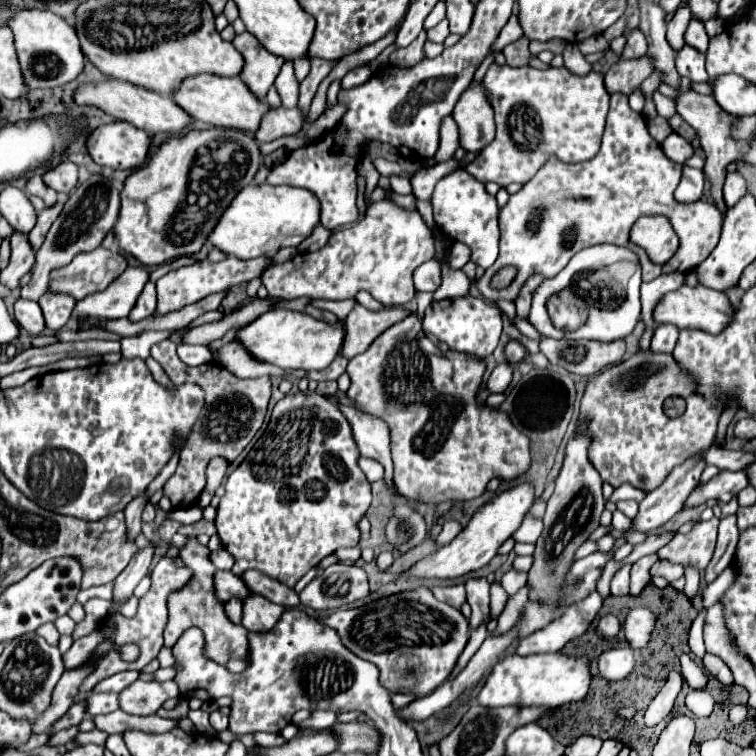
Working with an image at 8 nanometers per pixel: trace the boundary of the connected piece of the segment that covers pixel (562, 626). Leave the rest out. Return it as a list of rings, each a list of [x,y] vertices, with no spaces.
[[[591,591],[579,605],[571,605],[563,617],[555,619],[545,629],[533,633],[531,637],[525,637],[519,641],[517,653],[519,655],[535,655],[535,653],[555,653],[559,651],[567,641],[581,637],[587,631],[587,625],[597,617],[599,609],[603,605],[603,597],[599,591]]]

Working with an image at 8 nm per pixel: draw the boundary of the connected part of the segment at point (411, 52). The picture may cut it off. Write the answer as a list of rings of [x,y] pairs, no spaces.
[[[423,29],[423,33],[419,33],[419,37],[409,47],[393,51],[389,61],[393,65],[397,65],[397,67],[411,67],[411,65],[419,63],[423,59],[423,43],[425,43],[425,39],[427,39],[427,33]]]

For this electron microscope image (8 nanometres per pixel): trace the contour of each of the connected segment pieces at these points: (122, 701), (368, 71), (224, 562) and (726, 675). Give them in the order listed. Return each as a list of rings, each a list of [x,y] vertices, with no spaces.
[[[138,679],[119,693],[119,705],[131,715],[155,715],[171,697],[179,697],[179,689],[173,681],[157,683]]]
[[[361,65],[361,67],[353,69],[353,71],[349,71],[349,73],[341,79],[341,87],[343,87],[343,89],[349,89],[349,87],[353,87],[355,83],[365,83],[371,75],[373,75],[373,69],[371,69],[369,65]]]
[[[223,547],[219,551],[213,551],[211,559],[213,559],[213,565],[217,565],[217,569],[227,569],[229,571],[235,565],[231,553],[227,553],[227,549],[223,549]]]
[[[705,653],[703,657],[703,665],[705,665],[705,671],[719,679],[723,683],[723,687],[731,687],[733,685],[733,675],[731,675],[731,669],[725,665],[725,661],[717,655],[711,655],[711,653]]]

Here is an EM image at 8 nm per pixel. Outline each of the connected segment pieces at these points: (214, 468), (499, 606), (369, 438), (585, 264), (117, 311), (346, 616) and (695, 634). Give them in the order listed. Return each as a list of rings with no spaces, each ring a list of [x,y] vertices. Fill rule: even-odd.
[[[213,457],[209,461],[209,465],[207,465],[207,485],[205,485],[207,493],[215,495],[217,487],[223,483],[227,467],[229,467],[229,461],[225,457]]]
[[[493,581],[491,583],[491,619],[497,619],[499,617],[499,613],[503,611],[503,607],[505,607],[505,601],[507,601],[507,593],[505,593],[505,589],[501,587],[501,583],[499,581]]]
[[[325,395],[333,405],[339,407],[339,411],[347,417],[355,443],[365,457],[375,457],[385,467],[385,481],[393,481],[393,461],[391,461],[391,449],[389,449],[389,425],[365,411],[359,411],[355,407],[341,405],[335,395]]]
[[[607,243],[593,245],[593,247],[579,251],[567,263],[567,267],[561,273],[557,273],[551,279],[545,279],[537,287],[537,291],[533,293],[533,305],[531,305],[529,321],[537,327],[537,331],[543,337],[553,337],[553,339],[571,337],[571,339],[587,339],[587,341],[599,341],[599,343],[625,339],[635,329],[635,325],[641,317],[639,285],[641,285],[641,269],[639,269],[639,261],[637,261],[633,251],[623,249],[619,245],[607,245]],[[561,289],[577,291],[577,295],[581,295],[589,303],[587,323],[583,327],[579,327],[577,331],[571,331],[571,333],[557,331],[551,325],[551,319],[549,319],[547,309],[545,309],[545,301]]]
[[[127,267],[119,277],[111,281],[111,285],[103,291],[91,293],[85,299],[79,299],[71,319],[85,321],[85,319],[123,319],[133,309],[139,293],[143,291],[149,273],[141,267]]]
[[[419,587],[419,589],[409,589],[409,591],[405,591],[405,593],[395,593],[395,595],[389,595],[389,597],[381,597],[381,599],[377,599],[377,601],[371,601],[371,603],[367,603],[367,605],[363,605],[363,607],[357,607],[357,609],[345,609],[345,611],[339,609],[339,611],[335,611],[333,615],[329,615],[327,619],[323,619],[323,623],[327,623],[327,625],[339,629],[339,635],[343,637],[343,643],[345,643],[355,655],[359,655],[361,659],[371,661],[371,663],[375,663],[375,665],[379,667],[379,671],[381,671],[379,681],[381,681],[381,685],[387,687],[391,693],[397,693],[397,689],[395,689],[395,685],[393,685],[393,681],[391,681],[391,667],[393,667],[393,657],[391,657],[391,655],[393,655],[393,653],[399,653],[399,651],[405,649],[405,647],[413,647],[413,649],[417,649],[417,651],[425,651],[425,657],[421,659],[421,677],[423,677],[423,681],[419,681],[411,691],[405,689],[405,693],[427,695],[427,693],[431,693],[433,689],[437,689],[437,687],[451,675],[451,671],[453,671],[455,665],[457,665],[459,655],[463,653],[463,649],[465,649],[467,641],[469,641],[469,621],[463,617],[463,613],[461,613],[459,609],[447,605],[447,603],[437,601],[437,599],[431,595],[431,591],[429,591],[429,589],[423,589],[423,587]]]
[[[703,607],[697,615],[697,619],[693,621],[691,625],[691,631],[689,631],[689,647],[691,651],[701,659],[703,653],[705,653],[705,643],[703,643],[703,625],[705,625],[705,617],[707,617],[707,609]]]

